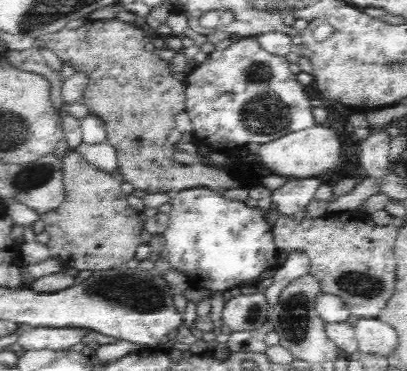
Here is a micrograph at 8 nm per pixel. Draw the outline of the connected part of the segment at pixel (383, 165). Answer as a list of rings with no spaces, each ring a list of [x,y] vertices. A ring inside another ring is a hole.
[[[384,127],[374,130],[373,134],[360,141],[361,155],[360,168],[363,168],[367,177],[381,177],[388,166],[389,144],[388,134],[384,132]]]

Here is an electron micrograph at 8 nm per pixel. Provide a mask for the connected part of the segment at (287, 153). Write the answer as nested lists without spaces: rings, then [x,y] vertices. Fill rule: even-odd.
[[[314,124],[310,128],[283,134],[260,145],[256,157],[260,164],[273,174],[288,178],[305,179],[319,177],[334,170],[340,164],[340,141],[336,132],[326,124]]]

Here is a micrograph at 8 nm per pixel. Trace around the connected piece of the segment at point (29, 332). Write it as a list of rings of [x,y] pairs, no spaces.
[[[26,328],[17,343],[23,350],[64,350],[86,339],[86,331],[74,328]]]

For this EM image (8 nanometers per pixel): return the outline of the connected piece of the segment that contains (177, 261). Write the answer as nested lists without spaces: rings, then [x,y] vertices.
[[[190,187],[181,190],[172,199],[172,210],[169,212],[169,223],[165,232],[162,260],[170,263],[172,268],[183,272],[189,286],[194,289],[208,289],[226,292],[230,288],[258,280],[266,270],[277,267],[280,251],[273,241],[272,226],[266,223],[266,215],[258,208],[248,208],[241,199],[241,194],[220,196],[216,190],[206,187]]]

